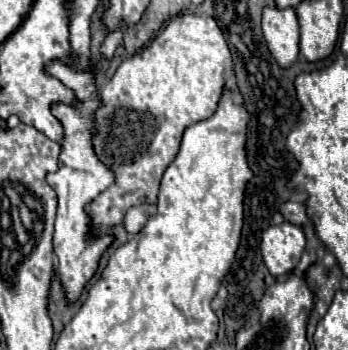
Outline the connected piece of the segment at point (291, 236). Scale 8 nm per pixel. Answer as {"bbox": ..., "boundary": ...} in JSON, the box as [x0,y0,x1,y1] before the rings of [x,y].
{"bbox":[261,221,305,277],"boundary":[[[287,221],[281,225],[273,225],[263,231],[261,237],[261,255],[273,277],[289,275],[305,249],[305,235],[301,227],[289,225]]]}

